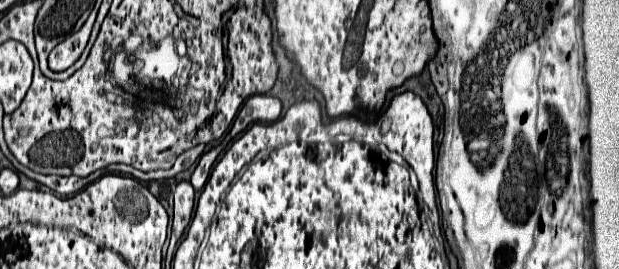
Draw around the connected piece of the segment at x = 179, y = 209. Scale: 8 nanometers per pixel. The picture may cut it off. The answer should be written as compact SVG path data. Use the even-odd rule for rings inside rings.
M182 181L174 191L174 205L172 205L172 231L176 237L180 237L188 227L192 209L194 209L194 187L192 183Z

